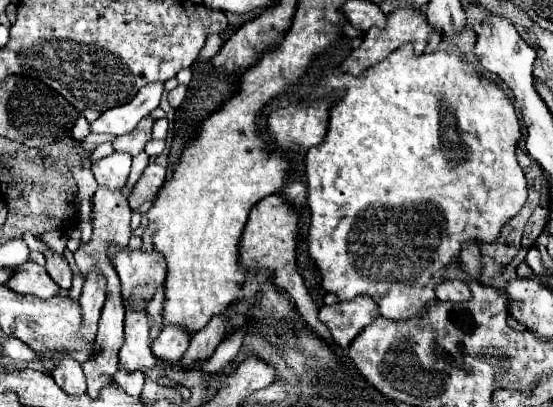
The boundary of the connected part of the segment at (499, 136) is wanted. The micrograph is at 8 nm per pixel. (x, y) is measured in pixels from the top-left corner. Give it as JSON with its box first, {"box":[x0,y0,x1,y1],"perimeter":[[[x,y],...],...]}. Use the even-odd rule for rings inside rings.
{"box":[304,44,526,320],"perimeter":[[[404,44],[392,54],[388,54],[382,62],[372,66],[370,70],[364,70],[360,76],[344,74],[338,66],[328,68],[316,86],[312,86],[310,96],[304,102],[314,102],[316,98],[338,94],[338,88],[346,88],[342,98],[332,102],[330,106],[330,120],[328,120],[328,132],[322,144],[312,146],[306,154],[306,180],[308,180],[308,206],[310,206],[310,230],[308,230],[308,250],[310,256],[316,260],[320,274],[322,274],[322,286],[328,292],[334,292],[340,296],[340,300],[350,300],[358,294],[368,294],[376,300],[380,314],[390,320],[404,320],[416,316],[430,300],[434,300],[434,286],[444,280],[442,268],[450,264],[450,260],[460,252],[460,244],[468,240],[496,240],[500,234],[500,228],[506,220],[516,216],[520,208],[526,202],[526,178],[522,168],[516,160],[516,142],[522,136],[520,120],[514,110],[514,100],[506,96],[506,92],[492,80],[484,78],[480,72],[474,70],[474,66],[466,60],[466,56],[454,48],[454,50],[436,50],[428,54],[416,54],[412,44]]]}

